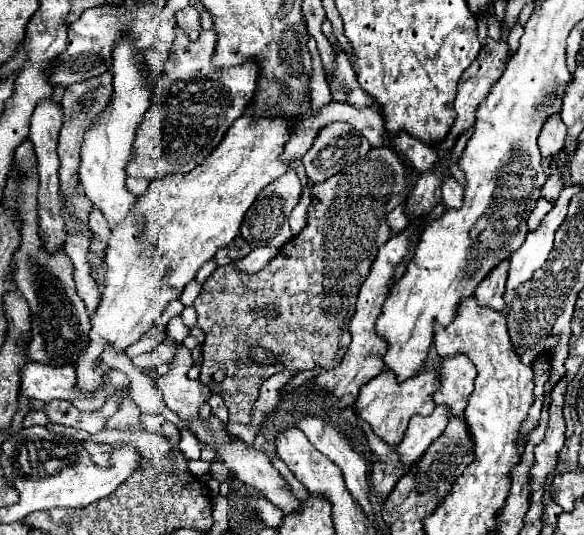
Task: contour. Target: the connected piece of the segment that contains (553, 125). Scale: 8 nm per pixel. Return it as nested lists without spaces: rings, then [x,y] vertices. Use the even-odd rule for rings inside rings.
[[[552,116],[546,120],[540,138],[538,138],[538,146],[542,152],[544,160],[552,160],[552,156],[556,156],[556,152],[564,150],[564,138],[566,138],[566,126],[560,120],[560,116]]]

